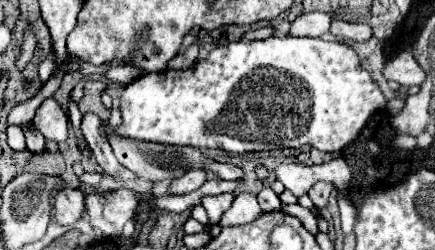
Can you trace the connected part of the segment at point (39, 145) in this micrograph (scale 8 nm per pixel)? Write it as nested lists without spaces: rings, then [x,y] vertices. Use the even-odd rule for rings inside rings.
[[[32,122],[22,124],[24,136],[26,136],[26,148],[36,152],[36,154],[46,154],[46,138],[36,130],[36,126]]]

